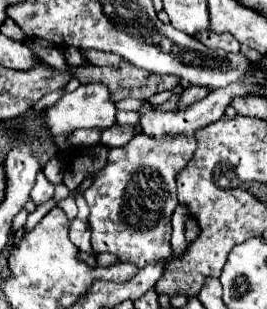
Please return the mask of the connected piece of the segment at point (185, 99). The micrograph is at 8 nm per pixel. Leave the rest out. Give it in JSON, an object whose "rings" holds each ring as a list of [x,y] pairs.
{"rings":[[[189,86],[183,90],[183,94],[179,96],[179,110],[187,110],[193,102],[199,102],[207,96],[207,88],[199,88],[199,86]]]}

